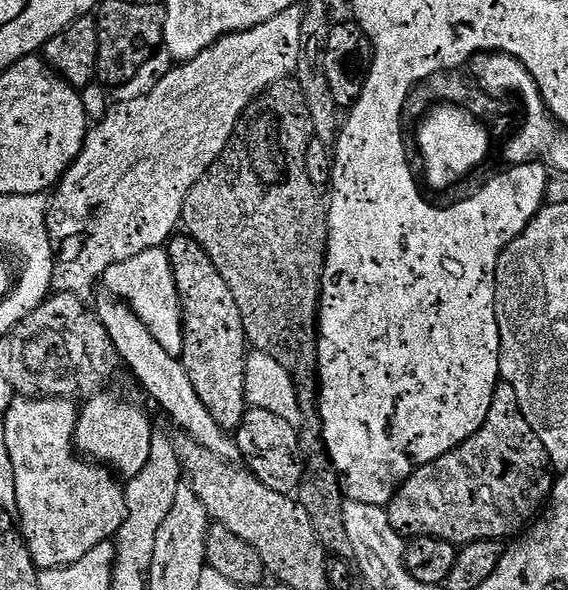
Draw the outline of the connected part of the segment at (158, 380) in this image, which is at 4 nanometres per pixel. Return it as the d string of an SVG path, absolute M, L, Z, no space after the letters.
M105 295L96 304L96 312L100 323L104 323L104 327L108 331L108 335L112 339L112 343L118 352L118 358L123 366L126 365L134 372L139 383L152 400L158 401L158 405L183 429L183 434L188 435L189 440L200 443L202 447L208 447L208 451L212 451L212 455L216 455L220 459L231 463L242 461L242 452L238 450L238 442L224 427L220 427L220 423L216 423L216 419L212 419L211 412L208 407L204 407L204 403L200 403L200 395L196 395L196 387L192 387L192 379L188 379L188 375L184 371L181 360L172 355L168 355L168 351L164 351L164 347L160 347L160 343L156 343L156 339L152 335L152 331L148 331L148 327L144 327L144 323L140 323L140 319L130 310L130 306L124 301L119 301L113 295Z

